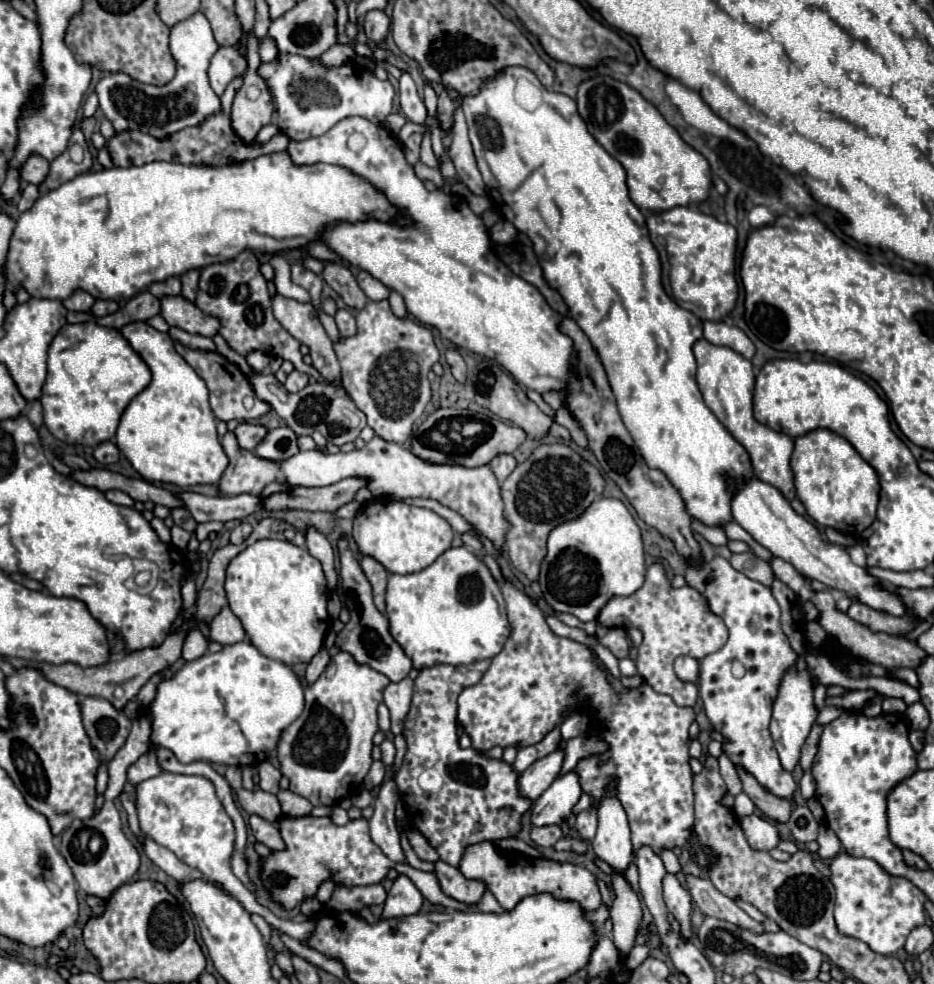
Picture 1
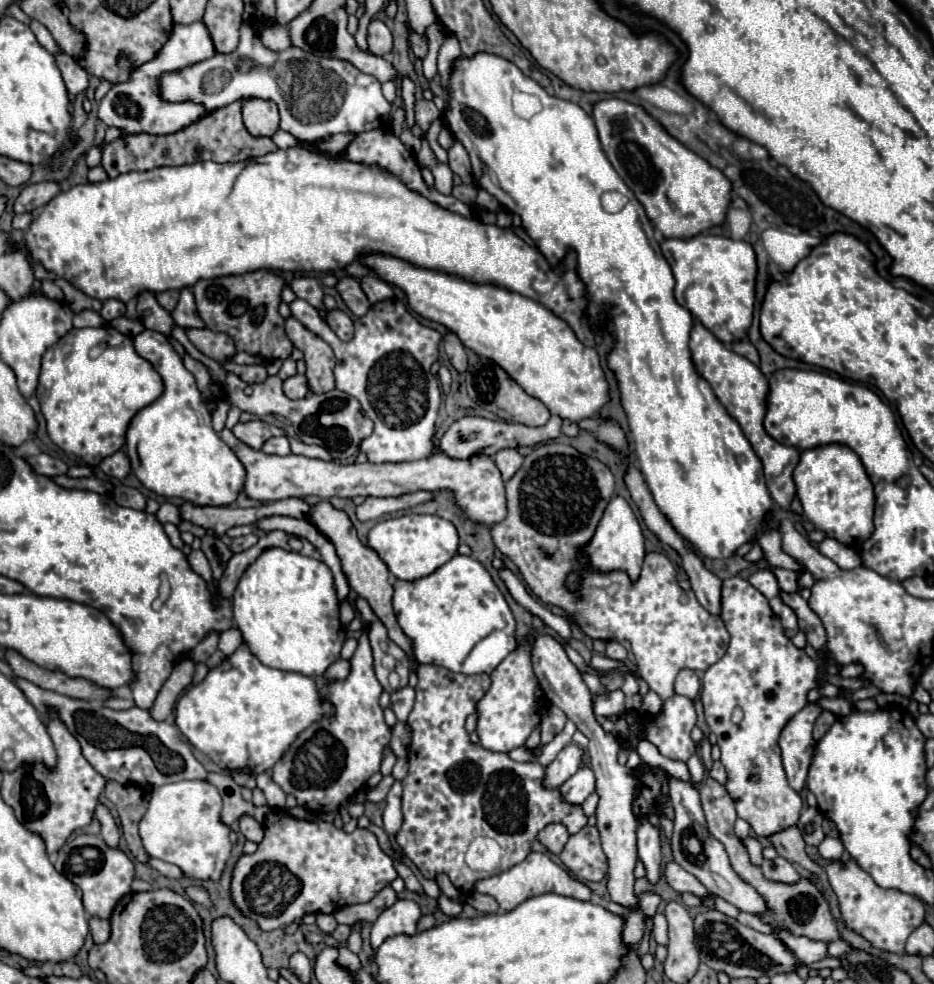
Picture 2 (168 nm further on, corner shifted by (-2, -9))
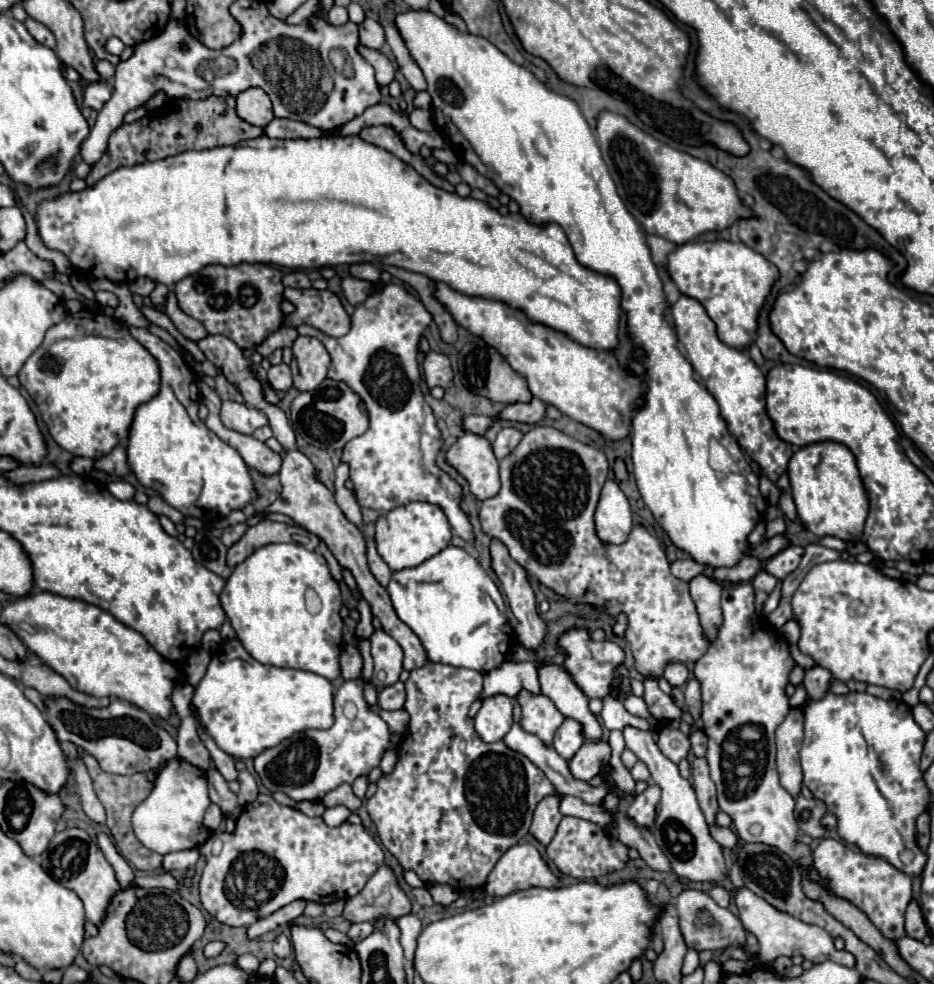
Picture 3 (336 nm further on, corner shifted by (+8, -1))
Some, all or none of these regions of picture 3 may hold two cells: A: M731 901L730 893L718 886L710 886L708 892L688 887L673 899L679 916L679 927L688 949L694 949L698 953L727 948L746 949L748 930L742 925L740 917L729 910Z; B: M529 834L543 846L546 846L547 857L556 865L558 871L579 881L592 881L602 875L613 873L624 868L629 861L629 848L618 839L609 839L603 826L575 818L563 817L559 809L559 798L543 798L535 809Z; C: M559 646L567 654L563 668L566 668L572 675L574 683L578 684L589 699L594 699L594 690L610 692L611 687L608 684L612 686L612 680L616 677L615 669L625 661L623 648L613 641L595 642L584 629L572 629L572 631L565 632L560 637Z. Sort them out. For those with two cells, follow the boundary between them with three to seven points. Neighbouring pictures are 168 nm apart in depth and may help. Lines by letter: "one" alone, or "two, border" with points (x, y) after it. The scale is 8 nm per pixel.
A: two, border (708, 892), (719, 905), (728, 909)
B: two, border (562, 816), (556, 831), (547, 846)
C: one

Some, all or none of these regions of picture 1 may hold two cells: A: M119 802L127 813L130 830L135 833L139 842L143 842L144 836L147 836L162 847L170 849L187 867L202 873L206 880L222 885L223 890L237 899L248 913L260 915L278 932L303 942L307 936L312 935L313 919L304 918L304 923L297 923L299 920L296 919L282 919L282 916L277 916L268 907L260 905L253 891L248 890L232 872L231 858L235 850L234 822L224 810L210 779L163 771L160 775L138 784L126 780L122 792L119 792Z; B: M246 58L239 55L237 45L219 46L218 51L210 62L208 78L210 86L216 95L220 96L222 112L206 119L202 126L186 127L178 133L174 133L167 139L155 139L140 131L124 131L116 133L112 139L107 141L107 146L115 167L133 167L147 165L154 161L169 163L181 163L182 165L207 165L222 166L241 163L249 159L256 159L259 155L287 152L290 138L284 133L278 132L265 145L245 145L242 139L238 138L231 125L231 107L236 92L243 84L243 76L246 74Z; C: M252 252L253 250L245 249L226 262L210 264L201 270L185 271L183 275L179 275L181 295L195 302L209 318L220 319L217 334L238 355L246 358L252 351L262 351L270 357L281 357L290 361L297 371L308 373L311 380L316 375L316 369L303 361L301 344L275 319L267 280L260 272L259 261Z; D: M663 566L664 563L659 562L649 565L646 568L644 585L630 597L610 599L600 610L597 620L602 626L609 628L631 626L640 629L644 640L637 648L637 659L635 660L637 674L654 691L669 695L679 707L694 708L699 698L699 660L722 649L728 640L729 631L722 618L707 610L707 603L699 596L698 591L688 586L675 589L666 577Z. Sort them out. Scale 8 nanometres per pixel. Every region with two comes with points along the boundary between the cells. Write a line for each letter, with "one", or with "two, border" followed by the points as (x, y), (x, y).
A: two, border (137, 784), (134, 802), (138, 826), (143, 836)
B: two, border (242, 76), (237, 75), (225, 87), (220, 96)
C: two, border (200, 270), (198, 286), (195, 301)
D: two, border (698, 660), (690, 655), (680, 655), (672, 663), (673, 671), (682, 680), (697, 684)

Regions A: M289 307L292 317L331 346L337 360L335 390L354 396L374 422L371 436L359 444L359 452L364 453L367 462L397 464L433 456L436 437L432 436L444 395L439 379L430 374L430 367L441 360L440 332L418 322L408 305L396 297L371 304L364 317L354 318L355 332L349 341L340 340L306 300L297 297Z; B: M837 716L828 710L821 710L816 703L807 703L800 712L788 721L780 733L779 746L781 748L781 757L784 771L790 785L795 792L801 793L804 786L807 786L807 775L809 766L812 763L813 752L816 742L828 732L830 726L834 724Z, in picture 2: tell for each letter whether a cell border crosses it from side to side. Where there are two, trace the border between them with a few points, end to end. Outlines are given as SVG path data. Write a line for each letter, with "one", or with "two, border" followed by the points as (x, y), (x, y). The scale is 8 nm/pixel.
A: one
B: two, border (821, 710), (814, 720), (812, 727), (812, 736), (816, 741)

